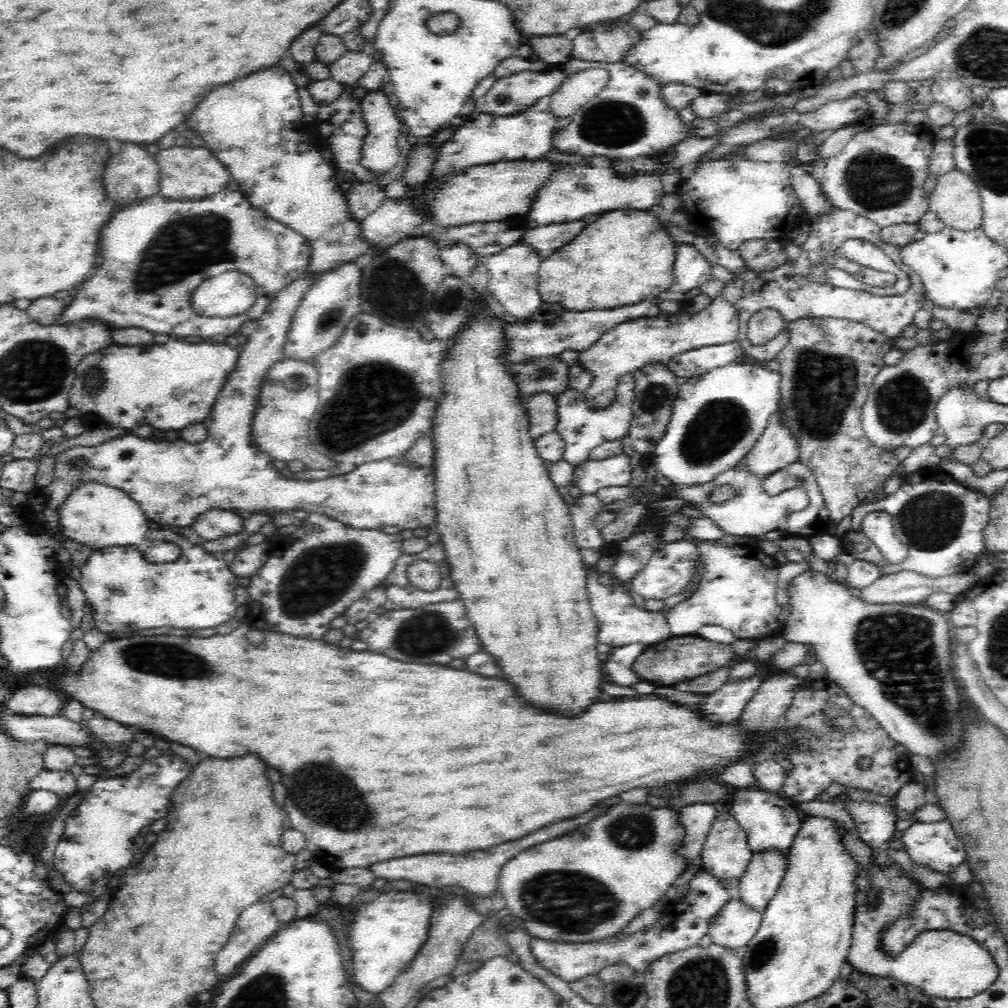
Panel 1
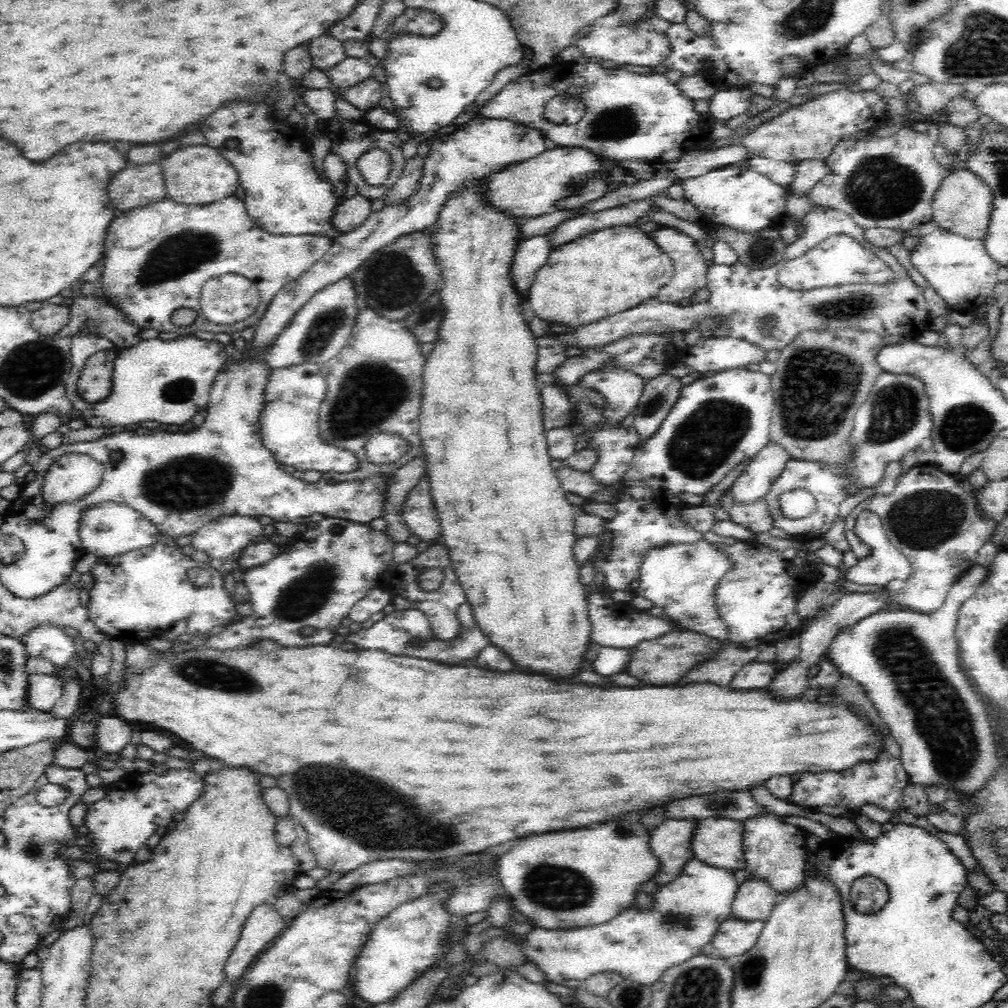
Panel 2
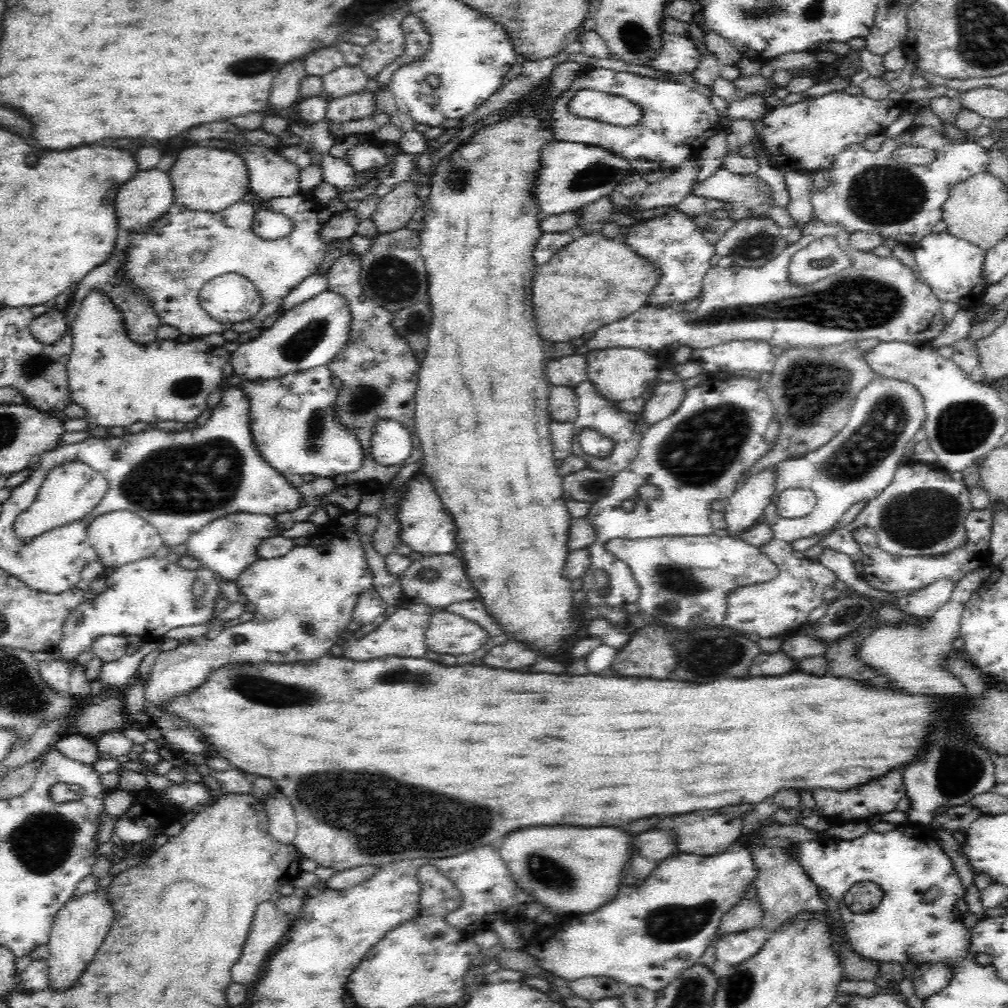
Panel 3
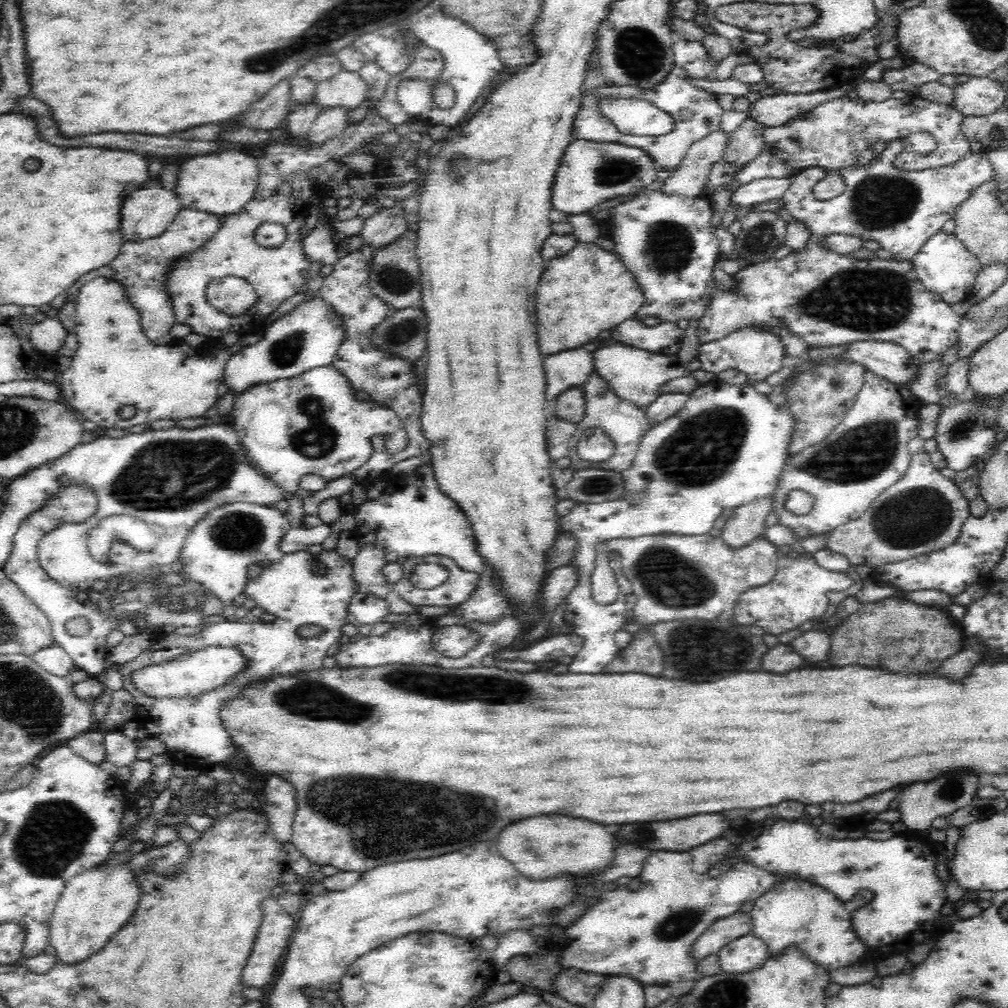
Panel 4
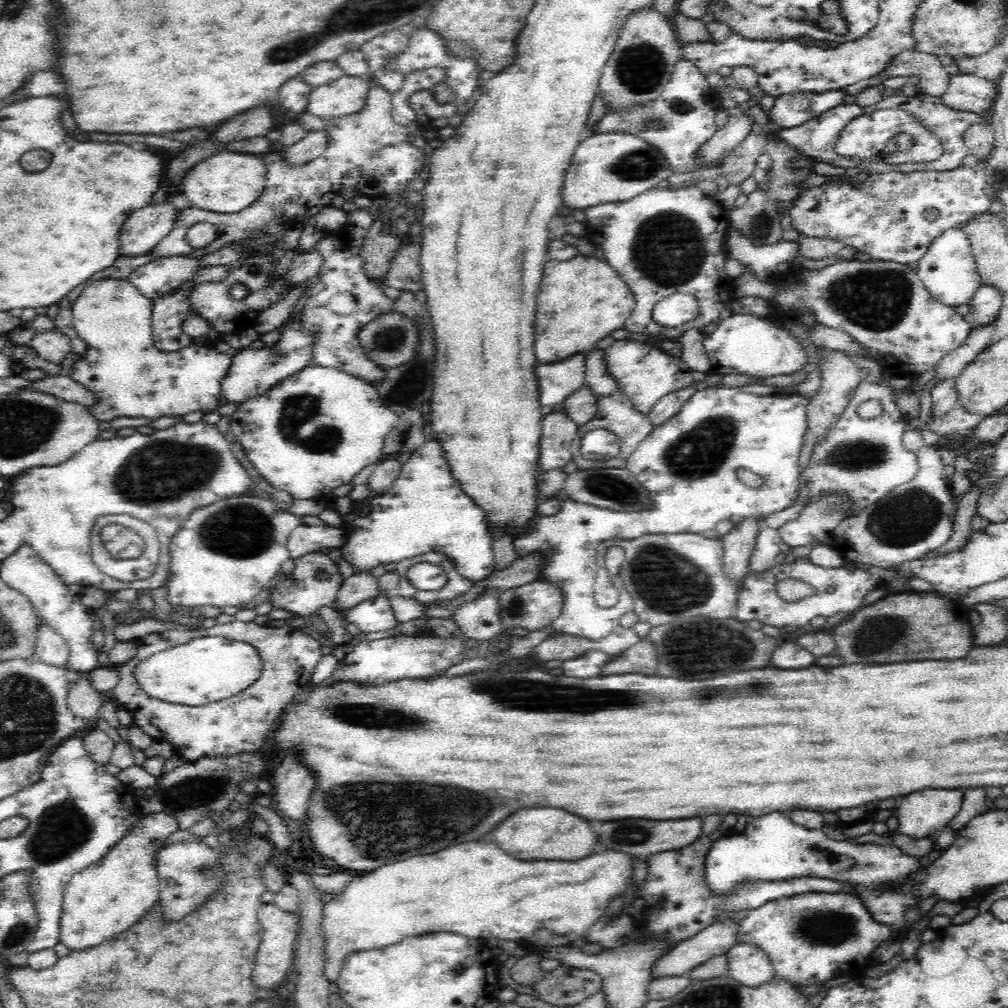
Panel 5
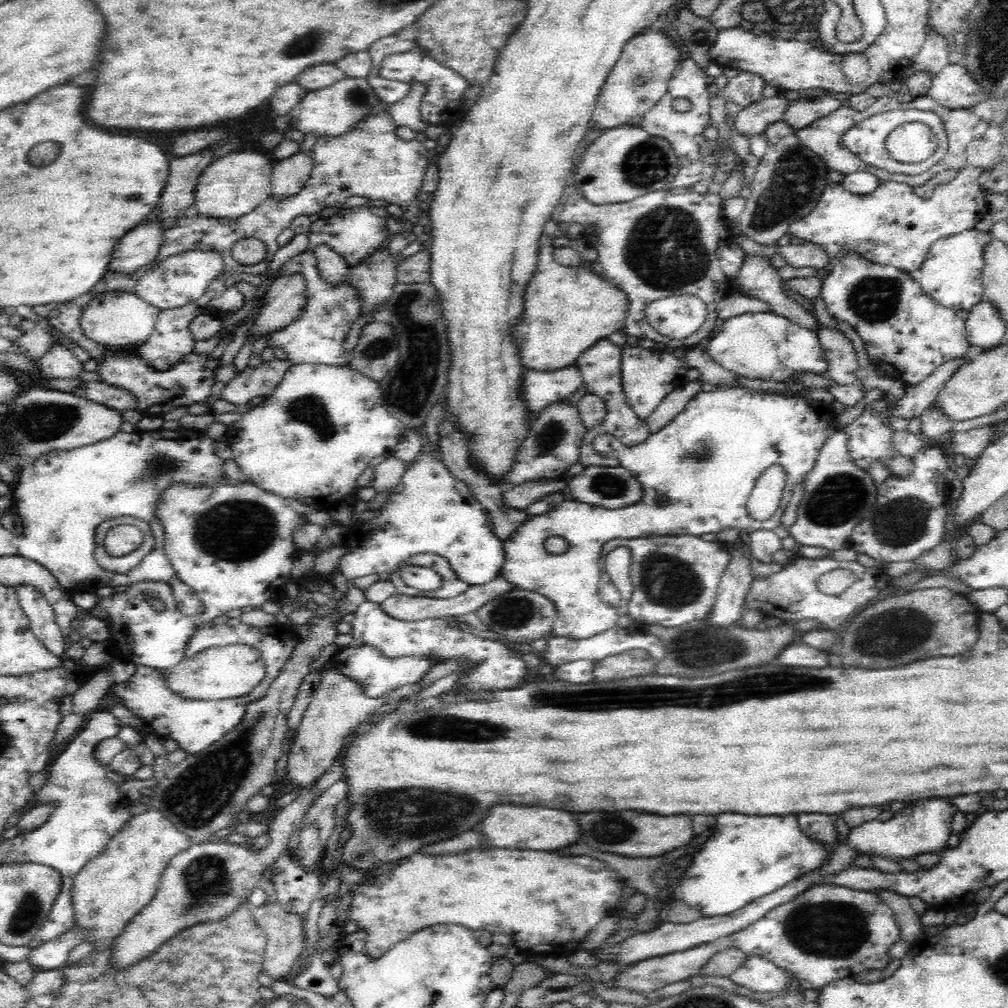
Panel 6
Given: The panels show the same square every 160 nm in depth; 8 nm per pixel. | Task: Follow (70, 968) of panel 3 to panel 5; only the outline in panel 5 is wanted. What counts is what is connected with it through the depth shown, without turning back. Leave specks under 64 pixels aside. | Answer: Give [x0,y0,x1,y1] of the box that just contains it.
[59,813,179,950]

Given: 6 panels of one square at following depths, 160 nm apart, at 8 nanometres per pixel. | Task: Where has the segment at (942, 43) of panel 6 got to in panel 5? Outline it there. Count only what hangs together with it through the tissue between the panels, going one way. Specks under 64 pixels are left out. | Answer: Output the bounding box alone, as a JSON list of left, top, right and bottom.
[844,50,950,100]

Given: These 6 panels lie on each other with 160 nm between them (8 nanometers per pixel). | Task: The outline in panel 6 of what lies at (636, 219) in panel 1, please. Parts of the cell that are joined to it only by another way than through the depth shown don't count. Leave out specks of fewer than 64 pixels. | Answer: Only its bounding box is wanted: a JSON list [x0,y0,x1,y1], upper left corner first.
[518,238,630,371]

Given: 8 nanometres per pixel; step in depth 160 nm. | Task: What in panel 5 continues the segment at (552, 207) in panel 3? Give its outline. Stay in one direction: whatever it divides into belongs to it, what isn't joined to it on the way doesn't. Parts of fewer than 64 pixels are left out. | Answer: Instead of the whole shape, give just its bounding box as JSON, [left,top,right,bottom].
[562,134,672,211]

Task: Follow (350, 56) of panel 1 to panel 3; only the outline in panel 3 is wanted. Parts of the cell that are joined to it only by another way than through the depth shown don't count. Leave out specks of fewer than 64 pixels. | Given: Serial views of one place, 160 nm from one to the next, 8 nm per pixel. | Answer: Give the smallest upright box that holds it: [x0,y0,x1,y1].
[323,65,369,98]

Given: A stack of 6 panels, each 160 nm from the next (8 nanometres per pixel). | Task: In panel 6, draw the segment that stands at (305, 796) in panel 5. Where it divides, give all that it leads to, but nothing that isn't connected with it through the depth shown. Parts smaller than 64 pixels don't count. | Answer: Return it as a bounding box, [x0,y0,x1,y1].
[286,663,425,794]

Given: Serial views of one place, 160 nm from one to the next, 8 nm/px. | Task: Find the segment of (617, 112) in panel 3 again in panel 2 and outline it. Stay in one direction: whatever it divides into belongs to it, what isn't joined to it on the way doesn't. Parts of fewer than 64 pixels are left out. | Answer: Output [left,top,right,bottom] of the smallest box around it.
[543,94,585,125]

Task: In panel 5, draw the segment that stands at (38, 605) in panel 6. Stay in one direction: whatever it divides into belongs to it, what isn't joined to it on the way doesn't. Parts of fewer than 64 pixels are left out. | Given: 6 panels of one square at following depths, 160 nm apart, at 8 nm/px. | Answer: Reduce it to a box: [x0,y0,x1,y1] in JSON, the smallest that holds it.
[34,622,70,668]

